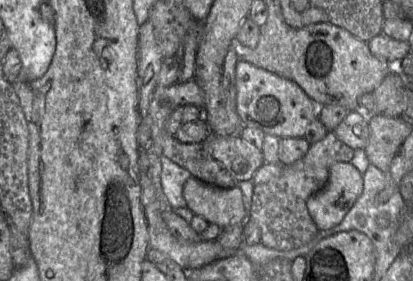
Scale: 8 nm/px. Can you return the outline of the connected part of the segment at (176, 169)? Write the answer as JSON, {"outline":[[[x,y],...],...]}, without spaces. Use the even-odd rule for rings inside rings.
{"outline":[[[161,156],[161,185],[169,207],[184,208],[187,202],[183,195],[185,182],[192,174],[168,157]]]}

